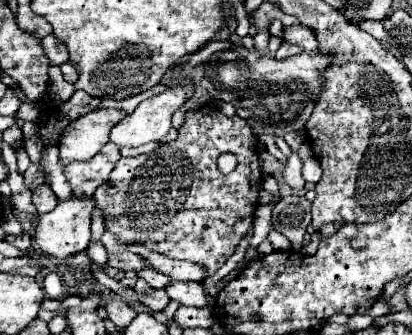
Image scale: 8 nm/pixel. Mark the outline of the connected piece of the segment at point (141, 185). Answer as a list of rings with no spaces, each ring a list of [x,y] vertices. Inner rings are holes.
[[[206,104],[204,108],[196,108],[196,110],[190,110],[186,114],[186,122],[184,126],[178,130],[178,138],[174,142],[168,142],[168,144],[162,144],[158,150],[150,152],[150,154],[142,154],[142,156],[134,156],[134,158],[120,158],[116,168],[112,170],[110,178],[96,188],[94,192],[94,200],[96,200],[96,206],[104,212],[104,226],[106,230],[110,230],[114,236],[118,236],[120,240],[124,240],[126,244],[144,244],[146,248],[150,250],[156,250],[156,252],[162,252],[170,258],[176,258],[176,260],[188,260],[188,262],[194,262],[194,264],[200,264],[204,266],[206,270],[206,278],[214,276],[218,272],[218,268],[234,254],[238,242],[246,236],[248,228],[252,226],[252,218],[254,218],[254,210],[256,210],[256,204],[258,204],[258,190],[260,190],[260,184],[262,184],[262,170],[260,170],[260,162],[258,162],[258,140],[256,136],[252,134],[250,126],[240,118],[240,116],[224,116],[218,108]],[[220,154],[234,154],[238,158],[238,166],[232,174],[220,174],[218,172],[218,166],[216,166],[216,160]]]

